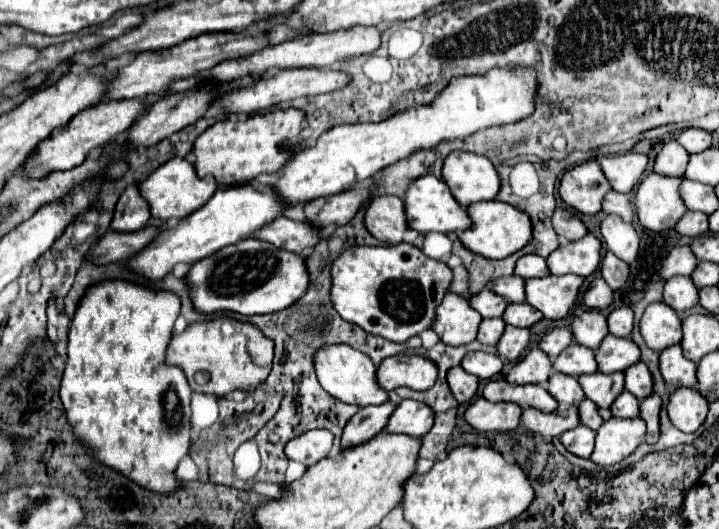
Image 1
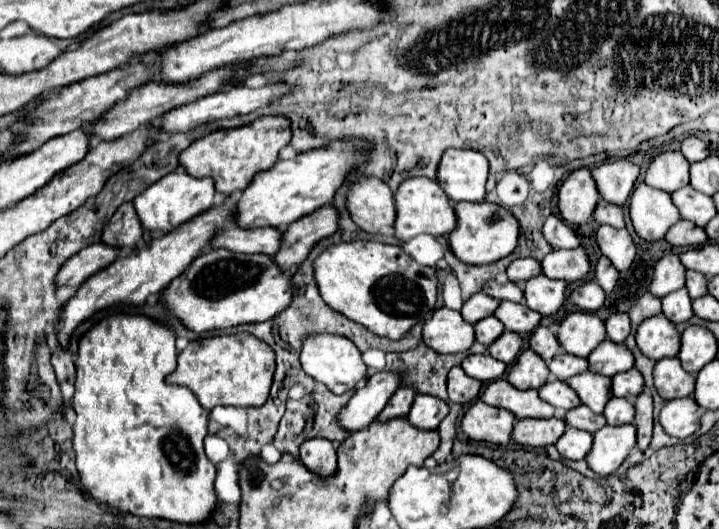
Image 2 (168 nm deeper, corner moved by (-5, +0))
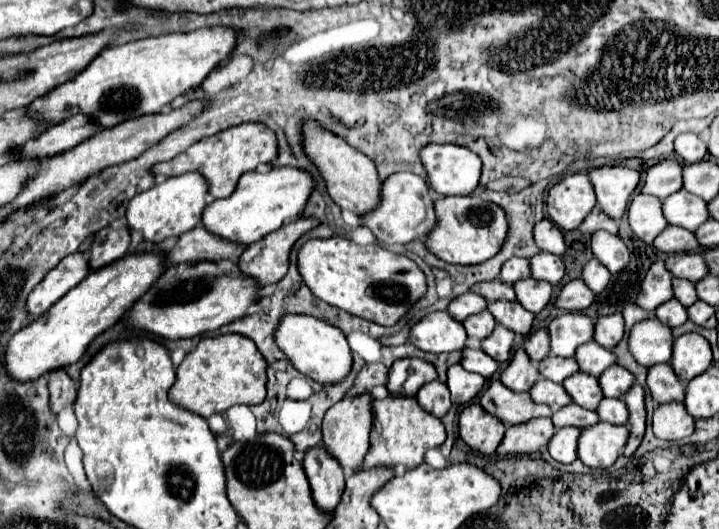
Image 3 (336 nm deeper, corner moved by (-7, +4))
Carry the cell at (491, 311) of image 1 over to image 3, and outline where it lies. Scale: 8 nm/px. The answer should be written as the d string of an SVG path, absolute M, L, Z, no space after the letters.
M466 292L458 298L454 298L448 306L448 314L458 320L458 322L464 322L468 316L472 314L478 314L482 310L486 310L488 302L482 298L482 296L476 296L474 292Z

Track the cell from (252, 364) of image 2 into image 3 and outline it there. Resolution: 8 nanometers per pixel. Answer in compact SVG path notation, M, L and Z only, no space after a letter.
M242 334L202 338L176 368L176 382L168 394L172 402L204 418L216 412L222 414L234 404L262 404L266 398L266 368L268 362L256 344Z

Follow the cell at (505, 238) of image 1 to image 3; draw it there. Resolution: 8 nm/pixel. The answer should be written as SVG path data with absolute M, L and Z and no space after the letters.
M446 196L436 198L436 216L438 224L428 234L426 246L430 252L434 252L438 258L450 262L450 264L480 264L496 252L500 252L506 236L508 236L508 216L504 216L504 210L480 196Z

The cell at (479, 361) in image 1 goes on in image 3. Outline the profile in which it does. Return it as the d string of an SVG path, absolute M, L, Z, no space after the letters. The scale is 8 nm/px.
M464 348L464 356L462 356L462 362L460 362L468 372L476 372L484 378L490 378L496 370L498 370L498 364L496 360L492 360L484 350L472 350L472 348Z

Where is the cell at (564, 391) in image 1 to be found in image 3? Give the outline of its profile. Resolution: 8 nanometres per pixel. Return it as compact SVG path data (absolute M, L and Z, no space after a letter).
M540 378L532 390L530 390L530 396L534 402L540 402L540 404L548 404L552 410L558 410L566 404L572 402L572 398L564 392L564 386L562 384L552 384L552 380L544 380Z

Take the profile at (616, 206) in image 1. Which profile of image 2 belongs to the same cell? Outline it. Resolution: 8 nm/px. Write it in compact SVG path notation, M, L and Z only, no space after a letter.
M598 202L592 218L598 224L608 224L608 226L614 226L614 228L624 228L622 208L614 208L614 204L602 204L602 202Z

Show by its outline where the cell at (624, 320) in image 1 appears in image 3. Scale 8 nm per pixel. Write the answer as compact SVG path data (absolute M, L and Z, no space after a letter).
M610 314L596 320L596 334L594 340L604 348L614 348L624 336L624 318L622 314Z

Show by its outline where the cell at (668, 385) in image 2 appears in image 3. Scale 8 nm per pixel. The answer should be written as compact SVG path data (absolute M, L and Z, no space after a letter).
M668 362L648 368L648 390L654 402L658 404L684 400L684 384L680 382L680 378L676 376L676 372Z

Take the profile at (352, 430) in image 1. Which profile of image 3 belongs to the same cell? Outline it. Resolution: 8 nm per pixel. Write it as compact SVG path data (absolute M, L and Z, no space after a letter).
M404 358L396 360L390 368L390 380L386 384L392 396L416 396L416 392L436 380L436 370L432 364L420 358Z

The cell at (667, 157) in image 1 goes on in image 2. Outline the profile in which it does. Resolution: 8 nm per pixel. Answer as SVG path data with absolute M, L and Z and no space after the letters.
M662 152L646 170L644 182L668 194L688 184L688 160L680 152Z

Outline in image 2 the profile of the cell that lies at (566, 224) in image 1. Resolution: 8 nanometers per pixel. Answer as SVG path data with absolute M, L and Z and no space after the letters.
M548 216L544 226L542 226L542 234L546 238L546 242L554 248L554 250L562 250L562 248L578 248L580 242L576 238L576 234L572 232L572 228L562 222L556 216Z

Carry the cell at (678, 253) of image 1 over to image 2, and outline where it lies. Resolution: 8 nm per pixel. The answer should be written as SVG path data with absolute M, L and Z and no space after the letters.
M666 254L654 266L654 276L648 286L648 292L656 298L664 298L674 290L684 288L684 276L686 276L686 268L682 268L678 256Z

